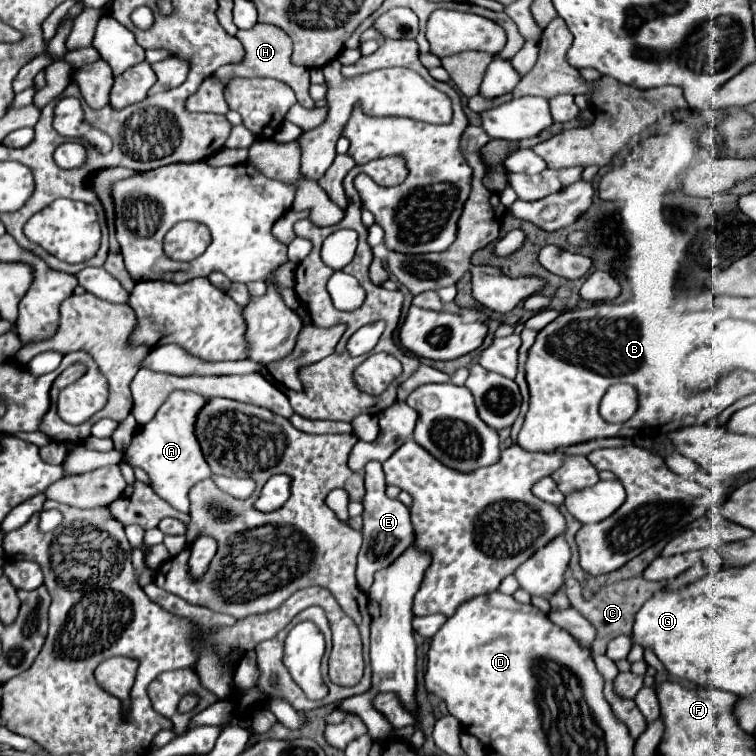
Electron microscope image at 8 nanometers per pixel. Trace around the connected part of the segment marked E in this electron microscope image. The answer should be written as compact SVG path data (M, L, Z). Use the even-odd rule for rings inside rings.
M371 461L365 465L365 497L363 497L363 545L357 557L357 583L367 593L373 575L379 569L391 565L403 551L415 541L413 525L411 525L411 511L399 499L389 499L385 495L385 475L381 463Z

